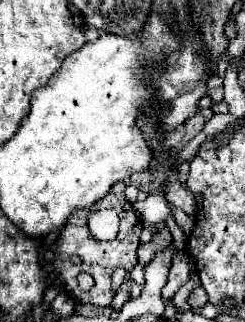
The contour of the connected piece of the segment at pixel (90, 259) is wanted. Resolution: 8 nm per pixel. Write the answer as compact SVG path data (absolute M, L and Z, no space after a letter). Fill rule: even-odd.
M117 182L109 194L101 200L101 202L95 202L93 206L89 206L89 210L97 210L97 208L113 208L119 218L121 218L121 226L119 226L119 234L115 240L107 240L107 242L101 242L97 238L91 236L89 228L87 228L87 216L89 216L89 210L77 210L67 226L63 226L63 232L59 236L59 240L53 244L51 250L57 252L57 258L53 260L53 266L55 270L65 278L67 282L67 288L71 294L77 294L77 298L81 302L89 302L89 304L95 304L95 306L109 306L111 300L113 300L113 290L111 290L111 276L117 268L125 268L125 270L133 270L135 264L137 264L137 248L139 248L139 236L141 236L141 230L143 230L143 224L141 220L137 218L137 214L133 212L131 208L131 202L125 200L125 184L123 182ZM77 254L81 258L81 264L73 264L71 262L71 256ZM81 272L87 272L95 278L95 286L89 290L89 292L81 292L81 288L77 286L77 276Z

